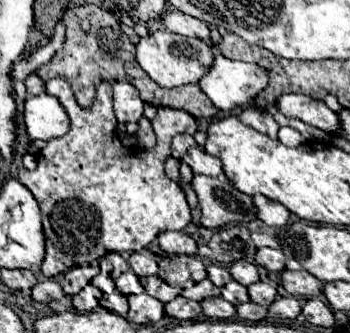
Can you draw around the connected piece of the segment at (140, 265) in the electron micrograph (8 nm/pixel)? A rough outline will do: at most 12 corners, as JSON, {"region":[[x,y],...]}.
{"region":[[131,253],[129,265],[137,277],[157,275],[155,259]]}

